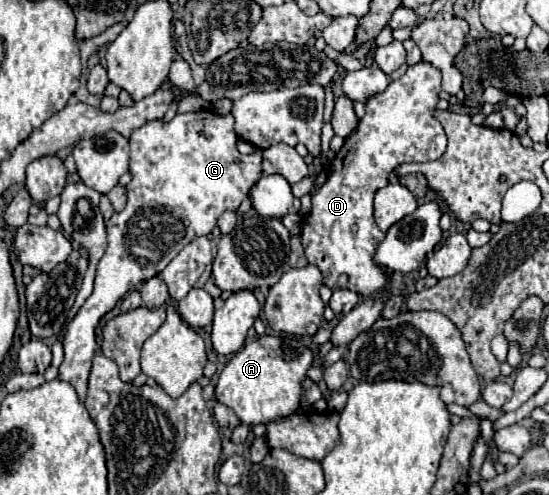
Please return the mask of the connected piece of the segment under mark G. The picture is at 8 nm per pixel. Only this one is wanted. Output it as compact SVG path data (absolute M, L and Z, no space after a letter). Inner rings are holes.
M201 109L197 113L177 113L169 123L163 123L161 119L147 121L143 127L135 129L129 137L131 143L131 167L129 173L133 175L127 189L127 207L119 213L113 213L113 217L107 221L107 251L97 263L95 273L95 289L91 297L81 305L79 313L73 317L73 321L67 325L65 337L63 337L63 351L65 359L59 365L59 379L67 381L75 387L81 401L85 401L87 395L87 377L91 371L91 359L97 349L95 341L95 327L99 319L115 307L115 303L131 289L135 289L145 279L155 277L161 273L167 263L195 237L209 235L213 227L217 225L217 219L223 211L237 211L241 201L247 197L251 185L263 175L261 171L261 151L257 149L251 155L241 155L237 151L237 135L233 129L233 115L219 115L207 109ZM147 217L153 227L143 231L135 223Z

